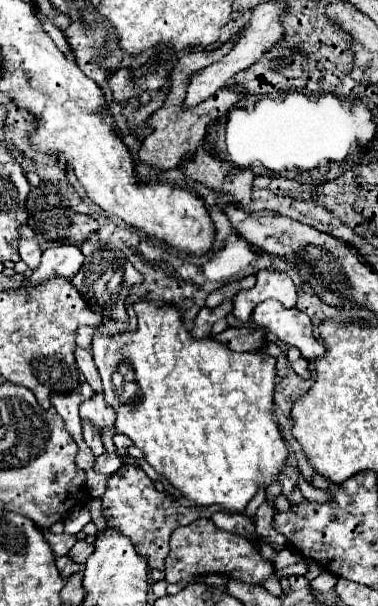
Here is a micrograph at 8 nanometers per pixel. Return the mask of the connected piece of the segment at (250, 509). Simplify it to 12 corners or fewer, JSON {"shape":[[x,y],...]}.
{"shape":[[259,489],[248,503],[245,514],[252,523],[257,508],[265,501],[265,489]]}

